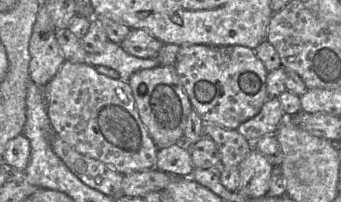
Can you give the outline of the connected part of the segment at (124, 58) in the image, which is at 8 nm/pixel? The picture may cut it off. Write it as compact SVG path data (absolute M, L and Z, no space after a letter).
M108 40L101 53L86 54L85 63L94 66L106 66L114 69L120 75L120 80L128 82L137 71L161 66L155 58L143 59L128 54L119 44Z

